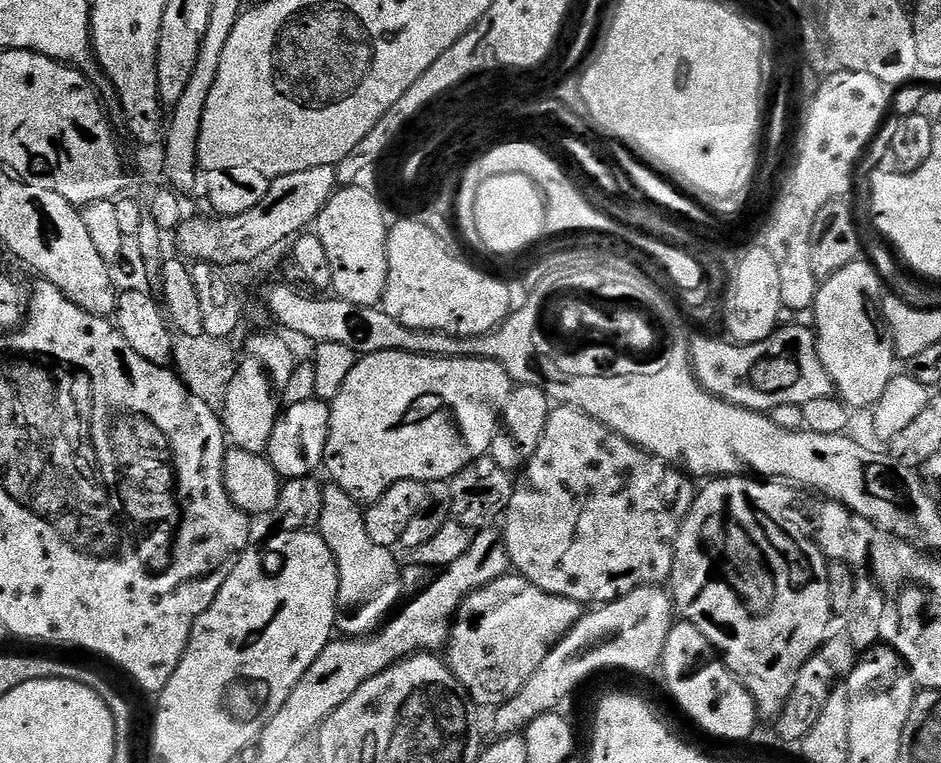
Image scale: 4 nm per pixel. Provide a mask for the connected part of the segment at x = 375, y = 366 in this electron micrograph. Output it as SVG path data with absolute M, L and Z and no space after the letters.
M383 352L382 354L370 354L361 356L356 361L354 370L342 382L342 390L338 390L338 398L330 402L330 434L326 442L326 454L324 455L323 467L328 468L328 476L335 487L342 489L352 500L367 506L374 503L386 490L398 482L416 482L435 486L443 482L451 481L462 469L470 466L478 459L487 457L492 451L492 439L496 437L502 424L504 405L507 404L513 390L512 379L493 360L446 360L434 356L415 356L409 352Z

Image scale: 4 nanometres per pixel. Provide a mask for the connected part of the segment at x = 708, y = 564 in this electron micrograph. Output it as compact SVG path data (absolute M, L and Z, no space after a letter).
M716 478L704 489L695 493L692 508L688 511L688 516L680 528L680 533L676 539L674 548L674 562L672 563L672 575L670 577L670 595L675 611L680 612L685 621L694 625L702 633L704 639L708 641L713 649L716 648L719 659L730 671L735 674L742 687L754 698L757 713L761 717L779 717L784 711L790 694L798 682L798 674L808 665L809 660L817 655L816 652L824 644L824 639L828 636L828 627L834 620L834 613L831 606L831 590L828 588L830 579L829 565L826 557L818 547L815 539L808 540L808 536L791 520L788 515L792 512L792 504L788 501L789 489L780 482L761 482L756 478Z

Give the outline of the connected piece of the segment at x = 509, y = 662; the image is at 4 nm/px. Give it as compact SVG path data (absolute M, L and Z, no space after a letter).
M506 574L488 584L461 604L452 621L446 664L455 683L480 704L505 704L526 686L530 674L542 666L542 658L576 623L576 612L574 601L546 594L519 574Z

